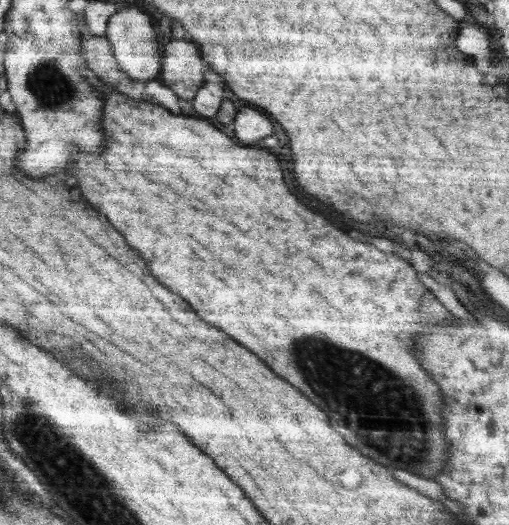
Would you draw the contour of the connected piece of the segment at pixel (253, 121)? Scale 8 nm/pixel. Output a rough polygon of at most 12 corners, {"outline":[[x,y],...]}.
{"outline":[[240,109],[233,119],[240,143],[272,135],[272,121],[254,109]]}

